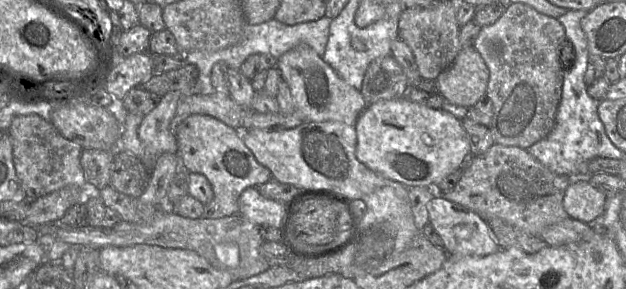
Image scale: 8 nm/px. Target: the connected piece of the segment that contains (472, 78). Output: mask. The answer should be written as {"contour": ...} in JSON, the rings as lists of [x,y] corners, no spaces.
{"contour":[[[474,47],[463,48],[435,79],[438,93],[454,105],[472,107],[486,95],[489,69]]]}

